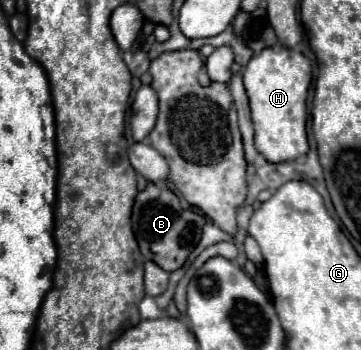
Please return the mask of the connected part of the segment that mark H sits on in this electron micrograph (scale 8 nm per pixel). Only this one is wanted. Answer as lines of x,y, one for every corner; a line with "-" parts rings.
284,46
266,48
254,54
244,68
244,88
250,98
256,150
272,164
296,160
308,152
306,98
312,82
310,60

